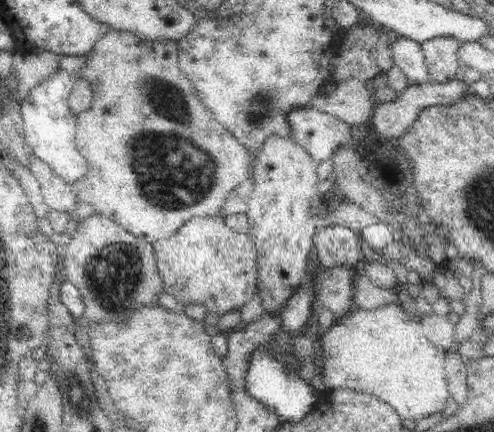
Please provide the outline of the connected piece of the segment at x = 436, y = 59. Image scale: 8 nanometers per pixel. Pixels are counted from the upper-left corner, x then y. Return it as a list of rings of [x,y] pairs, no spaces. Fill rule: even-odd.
[[[450,35],[429,39],[422,43],[429,80],[445,83],[454,79],[462,69],[457,50],[461,42]]]

